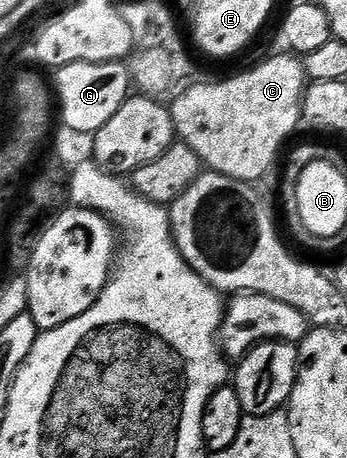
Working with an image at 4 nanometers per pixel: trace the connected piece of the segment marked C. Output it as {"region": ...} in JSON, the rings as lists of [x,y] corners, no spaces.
{"region":[[[286,55],[275,56],[232,80],[219,80],[216,84],[192,83],[174,97],[175,105],[170,105],[169,111],[178,139],[188,144],[210,171],[220,172],[234,180],[259,182],[274,166],[279,151],[281,156],[283,143],[294,134],[295,127],[300,127],[303,98],[309,83],[304,61],[298,55]]]}

